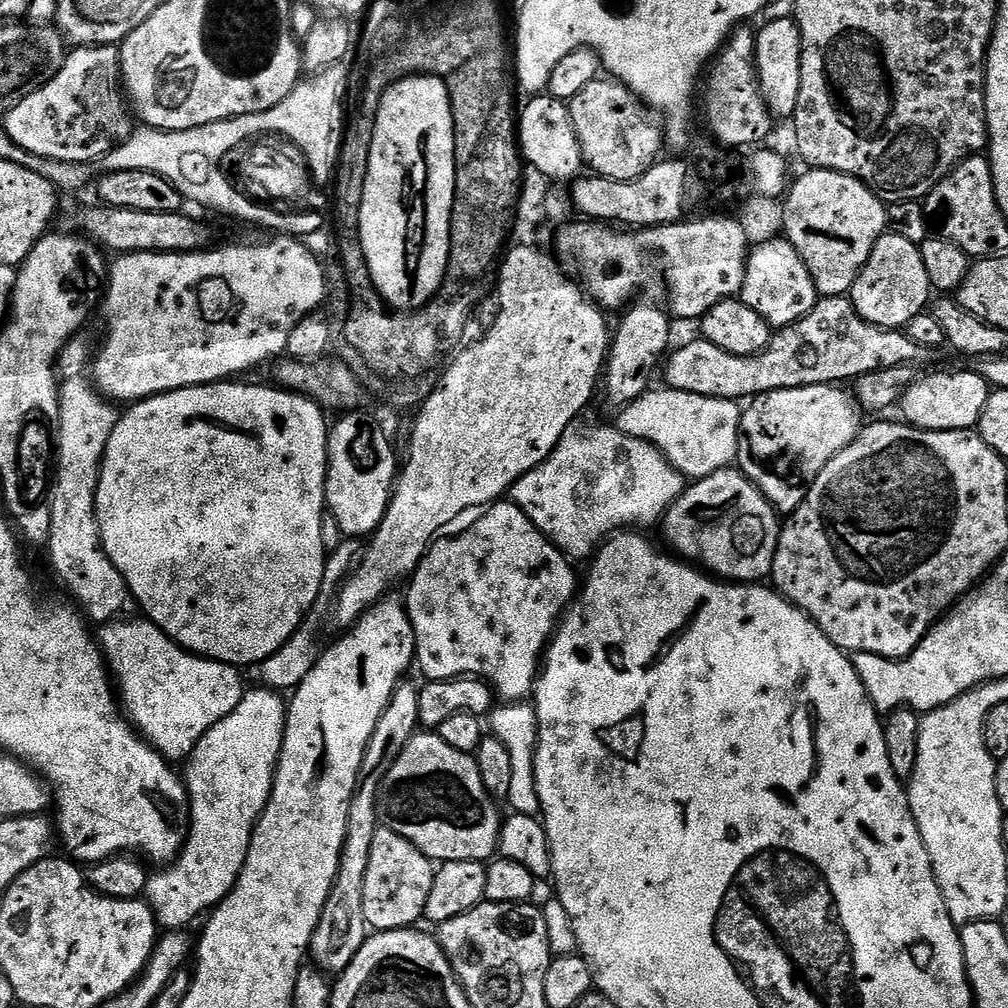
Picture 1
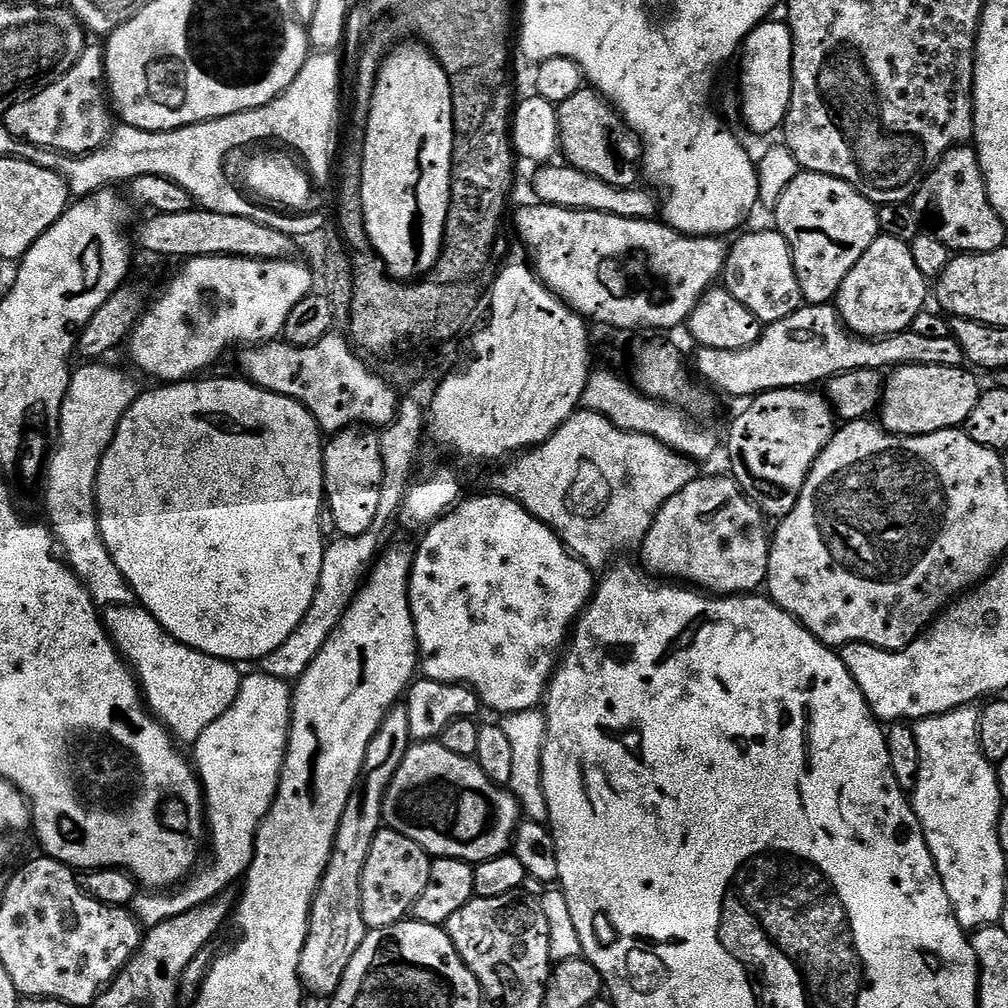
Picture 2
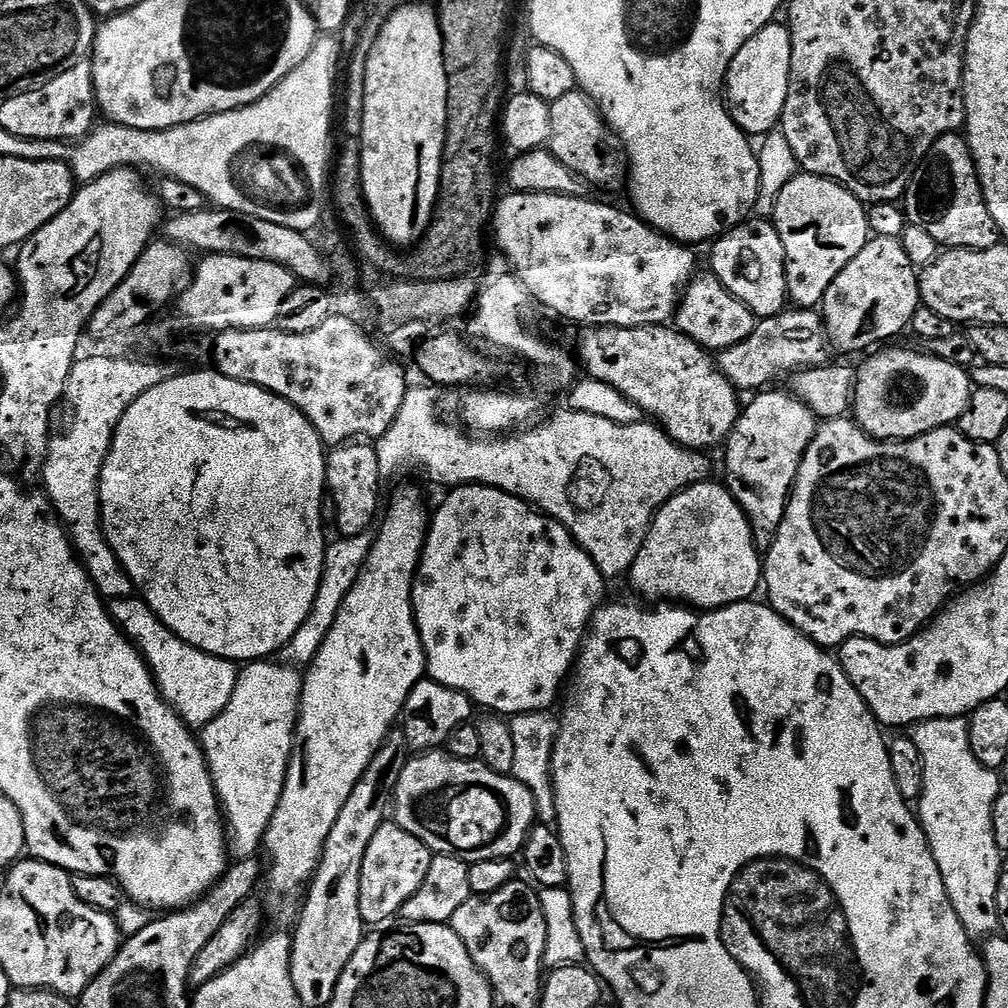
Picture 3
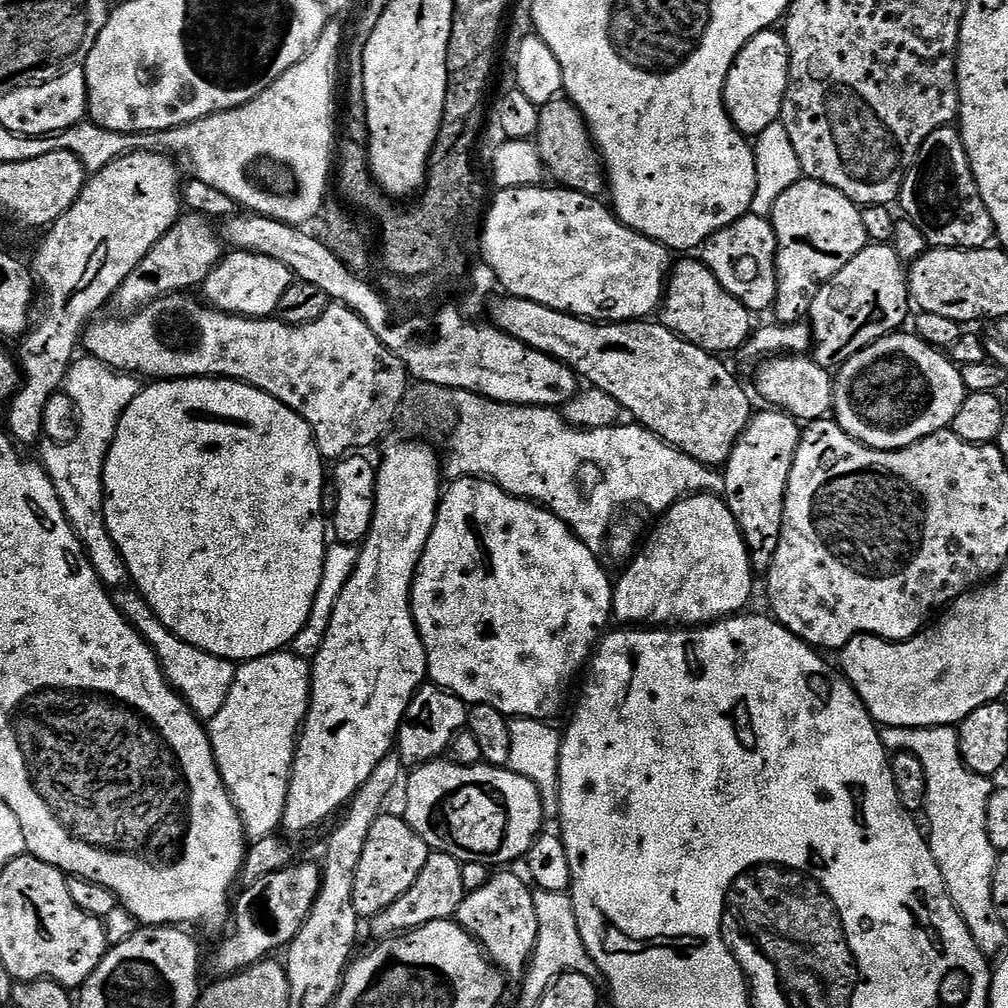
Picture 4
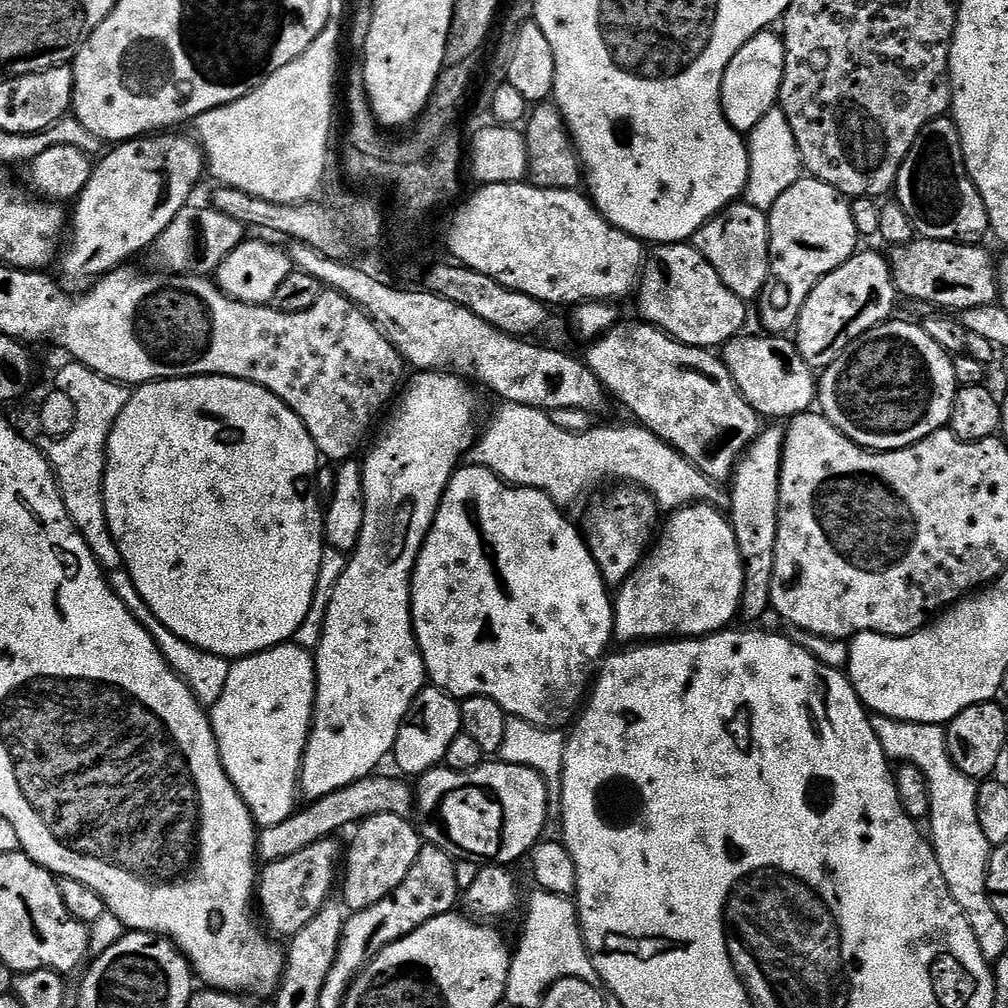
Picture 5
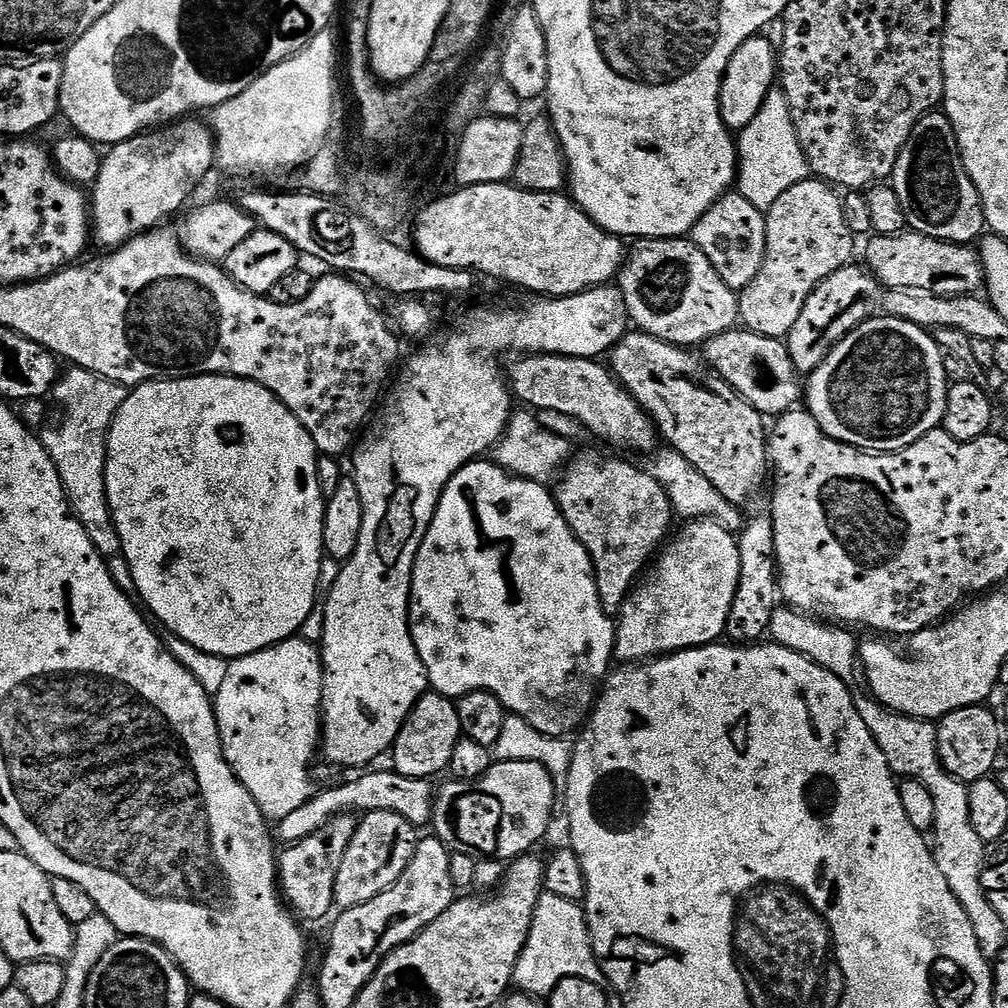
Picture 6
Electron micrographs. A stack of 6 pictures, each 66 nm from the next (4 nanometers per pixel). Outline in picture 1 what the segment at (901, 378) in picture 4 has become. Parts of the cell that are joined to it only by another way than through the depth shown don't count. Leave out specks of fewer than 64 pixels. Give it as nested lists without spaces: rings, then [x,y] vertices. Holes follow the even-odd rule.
[[[979,371],[936,372],[933,376],[923,376],[912,381],[898,405],[907,423],[927,432],[962,432],[979,425],[990,391],[988,381],[981,378]]]

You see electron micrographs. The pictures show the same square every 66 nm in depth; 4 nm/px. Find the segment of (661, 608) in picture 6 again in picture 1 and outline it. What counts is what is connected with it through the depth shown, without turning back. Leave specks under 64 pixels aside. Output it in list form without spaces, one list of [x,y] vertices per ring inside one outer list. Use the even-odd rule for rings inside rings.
[[[736,466],[723,468],[706,478],[689,483],[683,494],[668,507],[662,521],[664,536],[669,544],[667,547],[677,557],[695,562],[701,569],[725,582],[760,582],[771,577],[781,527],[782,520],[775,506],[740,473],[739,467]]]

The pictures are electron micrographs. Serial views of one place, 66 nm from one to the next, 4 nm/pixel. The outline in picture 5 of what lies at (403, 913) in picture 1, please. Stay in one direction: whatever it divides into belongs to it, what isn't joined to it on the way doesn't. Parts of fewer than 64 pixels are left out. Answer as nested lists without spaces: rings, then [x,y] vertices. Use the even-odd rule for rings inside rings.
[[[398,814],[372,816],[369,820],[363,821],[355,832],[356,837],[353,838],[352,845],[346,848],[348,865],[345,868],[343,865],[342,868],[342,904],[345,909],[352,912],[361,912],[374,906],[374,902],[382,902],[382,898],[389,896],[402,882],[402,878],[410,874],[410,866],[414,866],[422,847],[422,837],[411,819]]]

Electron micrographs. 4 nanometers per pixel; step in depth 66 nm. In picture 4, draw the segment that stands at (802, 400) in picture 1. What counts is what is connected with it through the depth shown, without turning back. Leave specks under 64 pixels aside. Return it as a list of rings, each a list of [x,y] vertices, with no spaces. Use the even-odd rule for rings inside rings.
[[[779,410],[764,411],[768,412],[757,411],[748,421],[730,458],[722,465],[722,498],[738,522],[752,567],[760,574],[767,573],[782,538],[784,495],[802,431],[796,417]]]

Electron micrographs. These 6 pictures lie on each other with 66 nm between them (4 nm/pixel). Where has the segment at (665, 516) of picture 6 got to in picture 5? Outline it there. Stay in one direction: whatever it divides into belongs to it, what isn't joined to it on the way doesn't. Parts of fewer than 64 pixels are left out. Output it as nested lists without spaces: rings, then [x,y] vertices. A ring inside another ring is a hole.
[[[616,486],[609,496],[604,496],[588,512],[582,528],[587,533],[588,547],[596,558],[596,565],[604,576],[604,583],[619,586],[632,573],[649,551],[656,528],[656,500],[639,486]]]

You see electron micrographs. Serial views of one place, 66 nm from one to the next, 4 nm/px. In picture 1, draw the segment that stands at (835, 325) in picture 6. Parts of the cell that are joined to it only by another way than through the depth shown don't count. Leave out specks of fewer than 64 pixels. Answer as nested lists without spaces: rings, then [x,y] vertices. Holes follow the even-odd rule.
[[[890,230],[878,238],[866,266],[858,274],[850,293],[854,310],[863,320],[879,328],[897,330],[907,329],[910,318],[925,311],[933,296],[934,289],[926,274],[926,266],[922,263],[920,245],[906,242],[906,238]]]

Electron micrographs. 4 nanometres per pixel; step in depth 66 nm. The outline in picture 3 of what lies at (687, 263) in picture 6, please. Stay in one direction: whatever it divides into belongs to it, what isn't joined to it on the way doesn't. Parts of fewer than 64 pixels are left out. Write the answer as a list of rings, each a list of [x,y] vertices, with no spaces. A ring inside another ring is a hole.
[[[711,274],[700,275],[693,275],[680,297],[680,306],[674,317],[676,331],[689,336],[705,350],[723,350],[750,338],[757,326],[758,317],[738,298],[734,298],[734,294],[730,294],[726,286],[722,286],[718,277]]]

